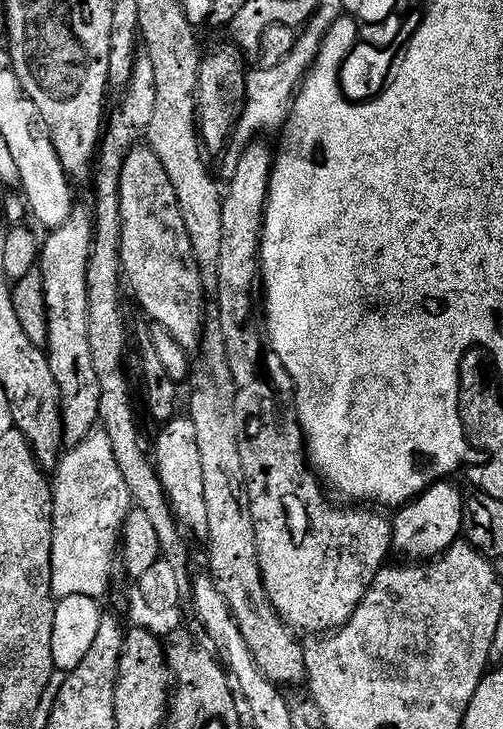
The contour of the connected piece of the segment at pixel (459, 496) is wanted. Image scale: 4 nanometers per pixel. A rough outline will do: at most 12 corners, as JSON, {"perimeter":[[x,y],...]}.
{"perimeter":[[431,484],[391,517],[393,549],[427,562],[461,539],[465,493]]}

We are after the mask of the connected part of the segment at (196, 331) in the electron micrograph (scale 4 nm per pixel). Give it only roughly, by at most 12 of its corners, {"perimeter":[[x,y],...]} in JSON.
{"perimeter":[[152,148],[124,159],[120,266],[141,310],[199,349],[206,293]]}

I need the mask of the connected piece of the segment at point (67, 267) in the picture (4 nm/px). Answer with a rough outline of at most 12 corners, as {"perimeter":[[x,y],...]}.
{"perimeter":[[94,216],[43,237],[46,355],[65,445],[100,418],[86,334]]}

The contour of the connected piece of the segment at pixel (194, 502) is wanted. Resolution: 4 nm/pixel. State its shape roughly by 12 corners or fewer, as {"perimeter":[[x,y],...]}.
{"perimeter":[[194,422],[156,436],[154,465],[181,529],[207,541],[206,490]]}

